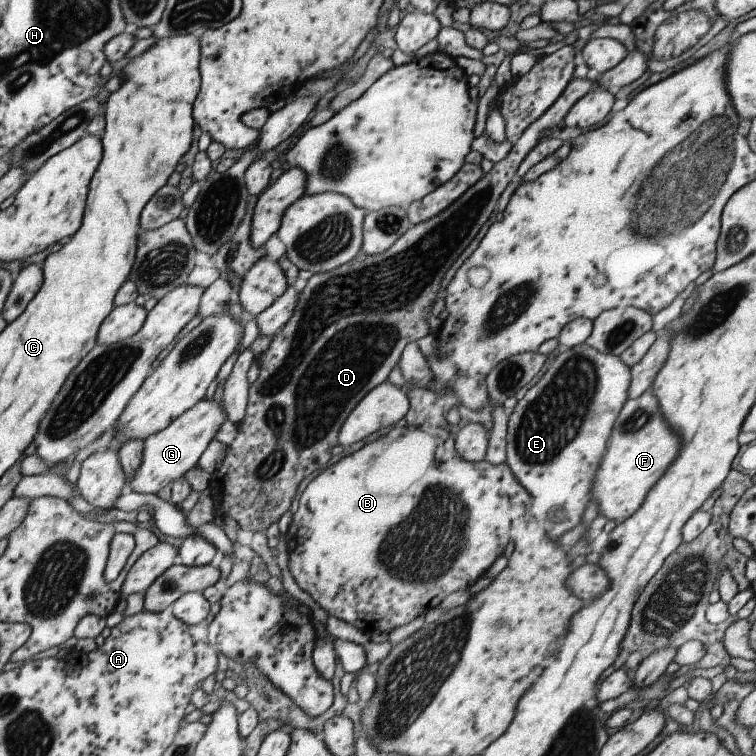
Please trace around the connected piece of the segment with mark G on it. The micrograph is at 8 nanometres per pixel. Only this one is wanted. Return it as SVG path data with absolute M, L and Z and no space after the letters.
M213 398L199 400L187 412L183 412L175 420L171 420L161 432L155 432L142 440L141 464L139 464L137 472L129 480L126 480L126 485L133 492L155 496L169 482L183 477L189 469L196 468L199 456L207 448L209 442L214 439L219 426L225 421L227 418L225 418L221 400L219 402Z

